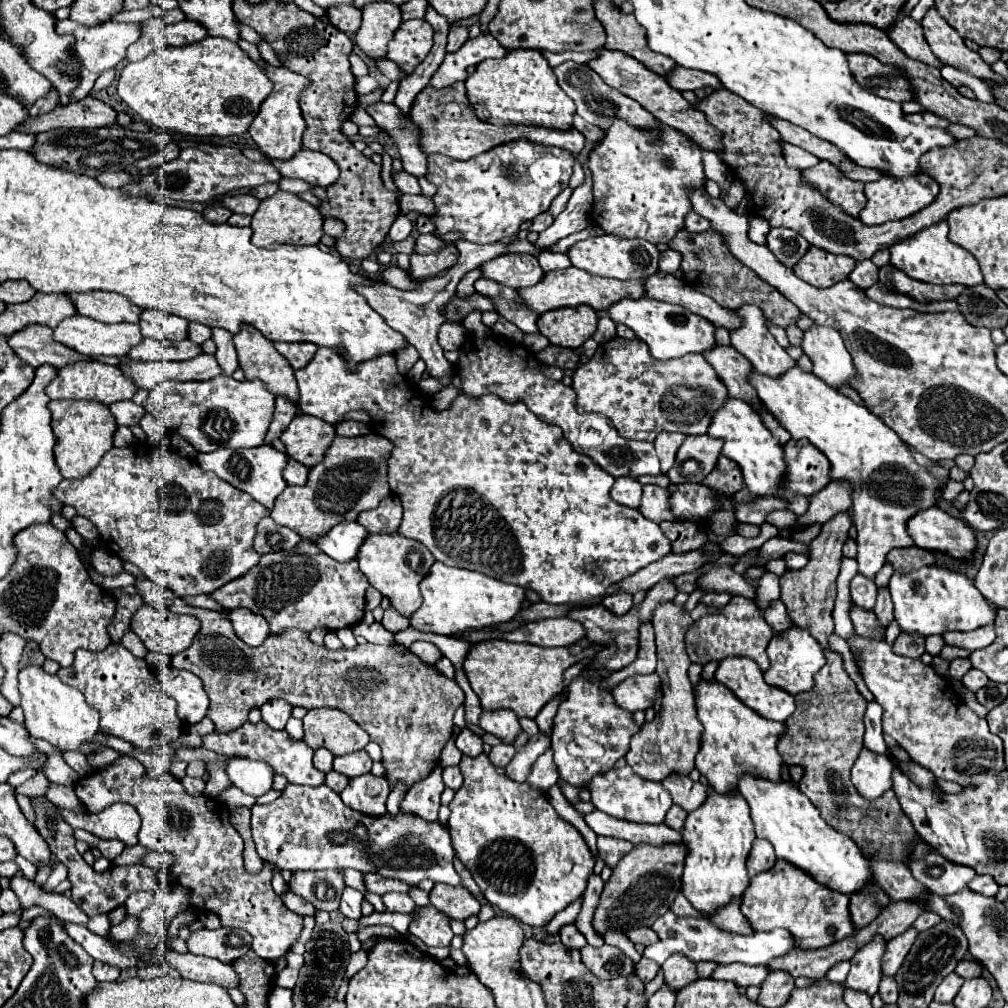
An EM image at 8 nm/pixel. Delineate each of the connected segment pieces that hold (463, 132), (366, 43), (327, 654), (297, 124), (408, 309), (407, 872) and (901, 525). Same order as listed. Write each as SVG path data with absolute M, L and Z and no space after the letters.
M455 82L455 86L449 86L447 90L435 90L435 86L425 86L417 94L409 116L423 132L421 148L427 154L439 152L439 154L451 156L455 160L469 160L471 156L477 156L477 154L491 150L499 144L513 142L517 138L527 138L531 142L545 144L545 146L565 148L571 154L581 152L581 148L585 144L585 136L581 132L577 132L575 128L571 128L571 130L547 130L545 126L529 126L529 128L527 126L493 126L489 122L479 120L477 114L471 110L465 82Z
M371 2L363 10L363 24L355 34L357 46L371 58L383 58L387 42L401 26L399 6L393 2Z
M139 580L135 582L139 594L143 596L145 604L153 604L157 608L167 610L181 610L183 614L201 616L201 632L193 638L193 646L183 650L181 654L171 658L173 668L183 668L193 672L203 680L205 692L209 694L209 718L215 722L215 730L219 732L231 732L239 728L245 720L251 708L263 706L271 698L283 698L291 706L303 706L307 710L311 708L339 708L341 712L349 714L369 736L373 742L377 742L383 750L383 766L385 766L385 778L393 786L397 780L405 782L407 786L423 780L439 762L439 754L453 732L453 716L459 706L463 706L465 694L457 686L455 680L441 674L433 664L427 664L419 656L415 656L405 646L377 646L377 644L359 644L353 650L341 648L331 650L325 644L319 646L309 640L309 634L303 634L303 630L287 630L287 634L271 634L261 646L247 646L233 630L229 622L227 610L203 610L187 606L181 598L177 598L173 592L167 592L165 588L157 586L151 580Z
M265 62L265 74L275 84L275 88L269 94L269 98L261 104L259 114L255 116L253 124L249 126L249 134L257 142L259 150L265 156L269 156L269 160L275 160L275 158L289 160L297 150L303 148L301 134L305 130L305 120L303 120L303 114L299 108L299 94L303 90L307 90L307 86L311 86L311 80L287 70L285 66L271 66L267 62Z
M515 236L511 242L495 242L495 244L473 244L473 242L467 242L467 240L457 240L457 248L459 248L459 262L455 266L451 266L451 270L439 274L439 276L433 276L433 278L427 278L423 280L421 288L419 290L411 290L411 292L403 292L403 290L397 290L389 284L385 284L383 280L379 278L369 278L367 284L359 284L355 290L359 290L359 294L365 296L365 300L369 302L369 306L381 314L385 318L385 322L401 332L405 336L405 340L409 344L413 344L421 358L425 360L427 364L427 370L433 378L441 380L443 384L449 384L451 382L451 372L449 372L449 362L447 358L443 356L443 348L439 346L437 342L437 332L439 332L439 326L445 322L441 310L443 306L447 304L447 300L451 300L451 294L455 294L457 290L457 284L459 280L463 278L463 274L467 274L469 270L481 266L483 262L495 258L495 256L503 256L509 252L509 246L511 244L517 244L519 238Z
M287 784L285 790L281 792L281 796L271 802L271 804L255 804L253 808L253 816L251 816L251 836L253 836L253 842L257 846L257 854L271 862L273 866L277 866L279 870L289 870L289 872L297 872L297 870L339 870L339 868L353 868L353 870L359 870L359 872L377 872L385 878L399 878L401 882L411 882L411 886L419 884L421 880L429 878L433 882L443 882L443 884L451 884L451 886L461 886L461 878L457 876L455 868L453 868L453 848L451 848L451 838L449 838L449 832L447 828L441 824L441 822L423 822L423 818L419 816L413 816L413 814L403 814L401 810L397 812L397 816L391 816L389 812L385 812L381 818L369 818L367 814L359 814L357 810L351 810L349 806L343 804L343 800L339 798L337 792L333 792L331 788L327 788L325 784L323 786L291 786Z
M797 364L779 378L767 378L751 370L751 386L755 386L759 400L791 438L807 438L829 458L833 480L849 480L855 486L851 514L857 529L858 572L875 580L889 550L897 546L895 542L899 546L913 546L905 524L913 514L935 504L945 480L933 478L927 468L919 466L901 438L865 406L855 404L839 390L815 378L815 374L803 372Z

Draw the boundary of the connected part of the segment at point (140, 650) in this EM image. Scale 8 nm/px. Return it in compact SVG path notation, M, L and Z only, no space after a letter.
M127 632L127 634L121 638L121 644L127 646L129 652L133 652L135 656L141 656L141 658L148 652L147 648L145 648L145 644L141 642L141 638L139 638L135 632Z

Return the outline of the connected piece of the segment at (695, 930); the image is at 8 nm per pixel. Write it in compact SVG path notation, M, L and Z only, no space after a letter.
M673 912L663 914L657 918L651 926L659 934L659 942L651 944L645 948L643 956L649 960L662 965L673 952L681 952L689 956L693 962L701 960L713 960L719 964L729 964L729 962L741 962L741 964L767 964L783 954L789 954L789 950L797 950L795 938L791 938L789 930L773 930L773 932L755 932L753 936L739 936L739 934L729 934L721 928L717 928L713 922L707 918L677 918Z

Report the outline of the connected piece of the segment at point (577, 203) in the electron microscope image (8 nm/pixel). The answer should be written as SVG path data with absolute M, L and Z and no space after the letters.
M587 160L583 162L585 170L585 182L573 190L573 196L567 202L567 208L555 218L555 222L539 234L537 246L547 248L553 246L557 240L581 232L589 226L591 218L591 206L593 206L593 182L591 182L591 170L587 168Z

